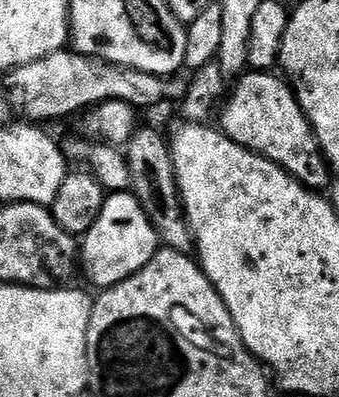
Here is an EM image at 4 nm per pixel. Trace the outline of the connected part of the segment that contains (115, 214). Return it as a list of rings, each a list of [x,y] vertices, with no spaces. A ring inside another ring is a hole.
[[[113,192],[107,197],[107,201],[101,206],[101,215],[97,222],[87,231],[81,240],[81,268],[87,271],[87,276],[96,284],[96,289],[106,290],[129,279],[137,270],[144,268],[155,257],[161,247],[159,236],[153,230],[145,210],[141,210],[141,202],[130,192]]]

